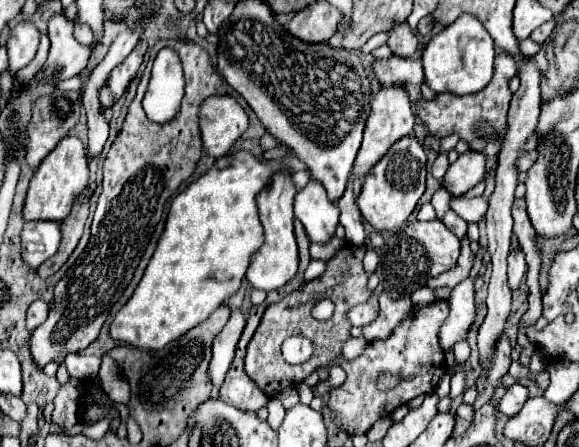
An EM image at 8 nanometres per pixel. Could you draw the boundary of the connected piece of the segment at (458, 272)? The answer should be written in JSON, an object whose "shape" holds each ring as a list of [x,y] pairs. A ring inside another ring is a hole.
{"shape":[[[465,235],[461,240],[461,254],[456,266],[438,277],[427,277],[425,286],[431,289],[435,287],[449,287],[453,289],[456,285],[468,278],[474,259],[474,254],[470,249],[470,243],[470,239]]]}

